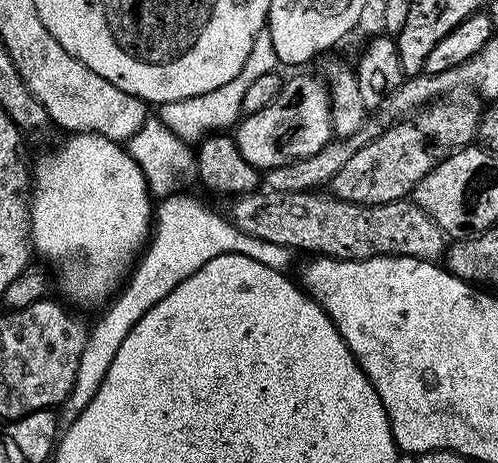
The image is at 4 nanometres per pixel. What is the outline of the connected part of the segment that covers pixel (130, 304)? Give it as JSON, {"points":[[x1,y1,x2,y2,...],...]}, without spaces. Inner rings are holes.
{"points":[[182,190,171,194,160,199,156,205,153,235,144,254,136,261,120,292,104,309,105,314,88,331,73,390,63,400,56,415,60,431,66,431,80,416,81,410,96,396,129,330,149,309,171,293,185,278,191,277,201,266,207,265,213,258,237,253,239,256,253,258,255,262,260,262,275,272,284,273,289,270,287,268,291,264,292,249,245,234,228,217,219,216,189,193,191,192]]}

